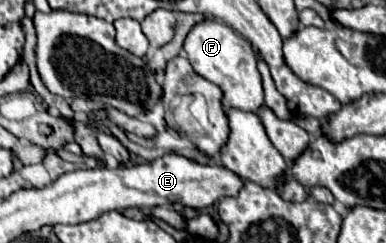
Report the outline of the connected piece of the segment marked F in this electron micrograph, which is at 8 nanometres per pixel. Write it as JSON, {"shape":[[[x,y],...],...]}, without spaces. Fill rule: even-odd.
{"shape":[[[206,17],[204,21],[192,27],[190,35],[184,41],[184,53],[198,75],[212,81],[224,91],[224,97],[222,97],[224,109],[236,107],[242,111],[256,113],[258,107],[264,105],[262,79],[256,69],[256,53],[252,45],[242,35],[238,35],[232,27],[212,17]]]}

